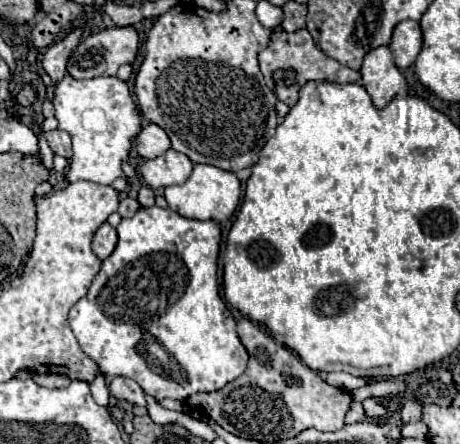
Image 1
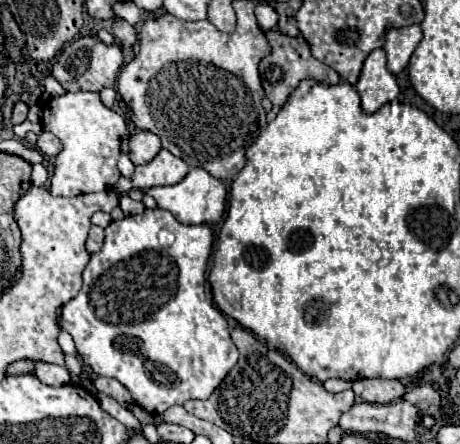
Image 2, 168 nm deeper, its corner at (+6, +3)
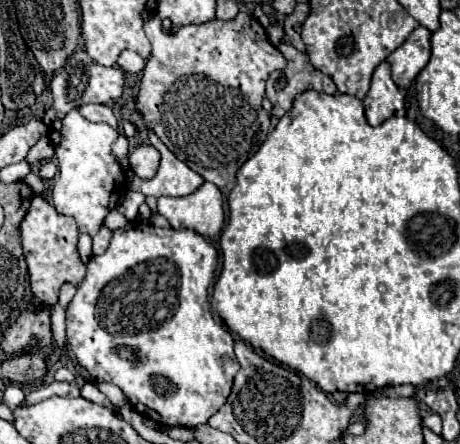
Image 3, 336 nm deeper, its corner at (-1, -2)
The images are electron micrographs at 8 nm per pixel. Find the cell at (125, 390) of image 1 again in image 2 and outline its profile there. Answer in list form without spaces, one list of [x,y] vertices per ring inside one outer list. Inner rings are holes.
[[[96,377],[94,379],[94,385],[100,393],[108,395],[108,397],[114,397],[122,407],[126,409],[132,409],[134,407],[134,399],[132,395],[128,395],[128,389],[118,381],[118,379],[108,379],[108,377]]]

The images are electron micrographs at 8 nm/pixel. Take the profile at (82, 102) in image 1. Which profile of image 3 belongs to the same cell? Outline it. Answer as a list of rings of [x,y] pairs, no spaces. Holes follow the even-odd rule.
[[[77,110],[69,112],[63,120],[53,122],[49,128],[49,138],[59,160],[59,178],[53,186],[53,206],[59,214],[75,218],[79,232],[89,236],[99,232],[103,218],[125,194],[125,172],[111,154],[111,144],[117,140],[117,136],[117,130],[109,124],[93,124]]]

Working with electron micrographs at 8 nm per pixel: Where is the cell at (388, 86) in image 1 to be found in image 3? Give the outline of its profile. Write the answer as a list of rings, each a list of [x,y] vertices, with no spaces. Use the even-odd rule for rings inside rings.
[[[381,62],[371,78],[371,90],[363,100],[365,116],[371,126],[379,126],[391,116],[404,114],[405,96],[391,80],[391,68],[387,62]]]

